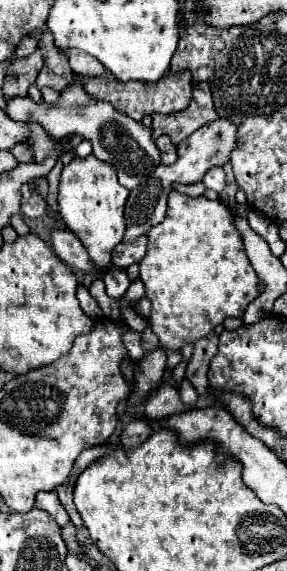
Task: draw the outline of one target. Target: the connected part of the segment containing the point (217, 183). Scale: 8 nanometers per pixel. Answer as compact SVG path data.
M221 167L209 169L207 175L205 175L205 179L203 179L203 183L207 185L207 189L213 189L213 191L221 193L223 187L225 187L225 173L223 173L223 169Z

